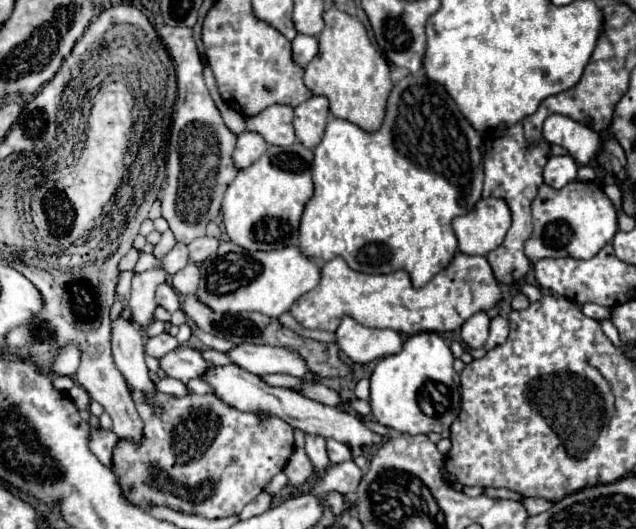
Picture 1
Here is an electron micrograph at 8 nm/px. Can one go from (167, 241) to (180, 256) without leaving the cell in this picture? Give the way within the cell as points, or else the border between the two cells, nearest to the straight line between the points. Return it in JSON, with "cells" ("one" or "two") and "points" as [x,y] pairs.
{"cells":"two","points":[[159,261],[162,258],[165,258],[165,255],[169,254],[169,251],[173,249],[173,247],[176,245],[176,242]]}

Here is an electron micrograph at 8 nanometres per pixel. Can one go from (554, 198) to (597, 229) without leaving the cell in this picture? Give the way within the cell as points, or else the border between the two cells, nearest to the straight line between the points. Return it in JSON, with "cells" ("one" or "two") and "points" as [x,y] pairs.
{"cells":"one","points":[[573,215]]}

